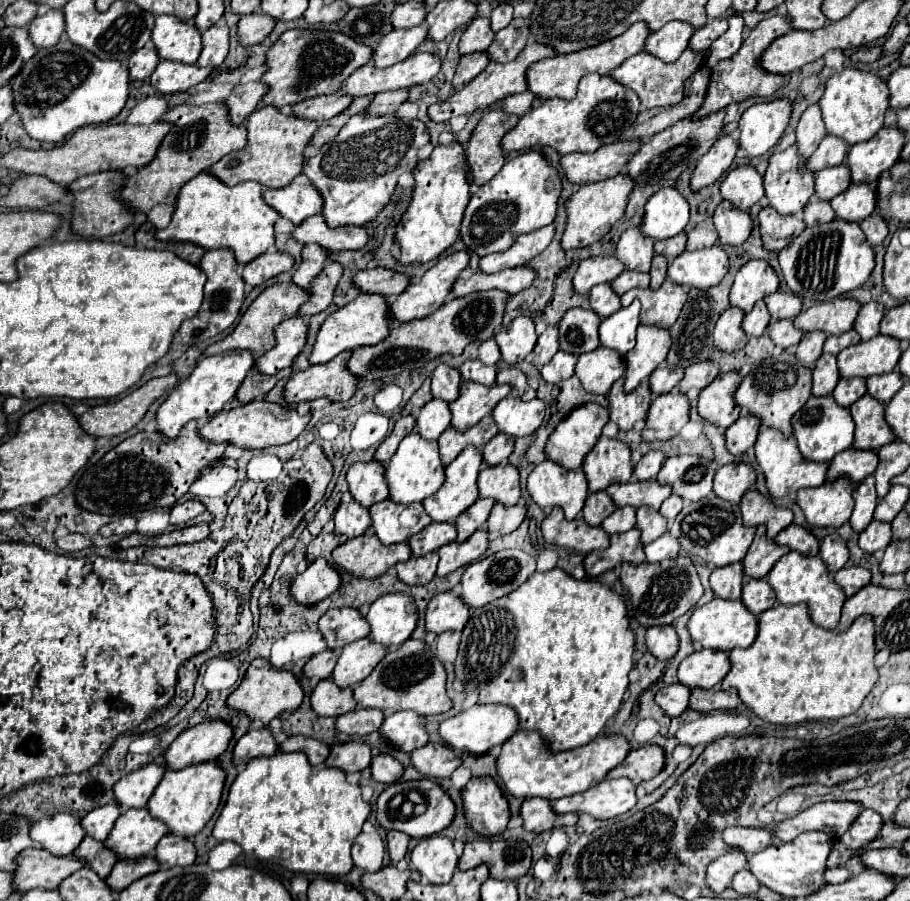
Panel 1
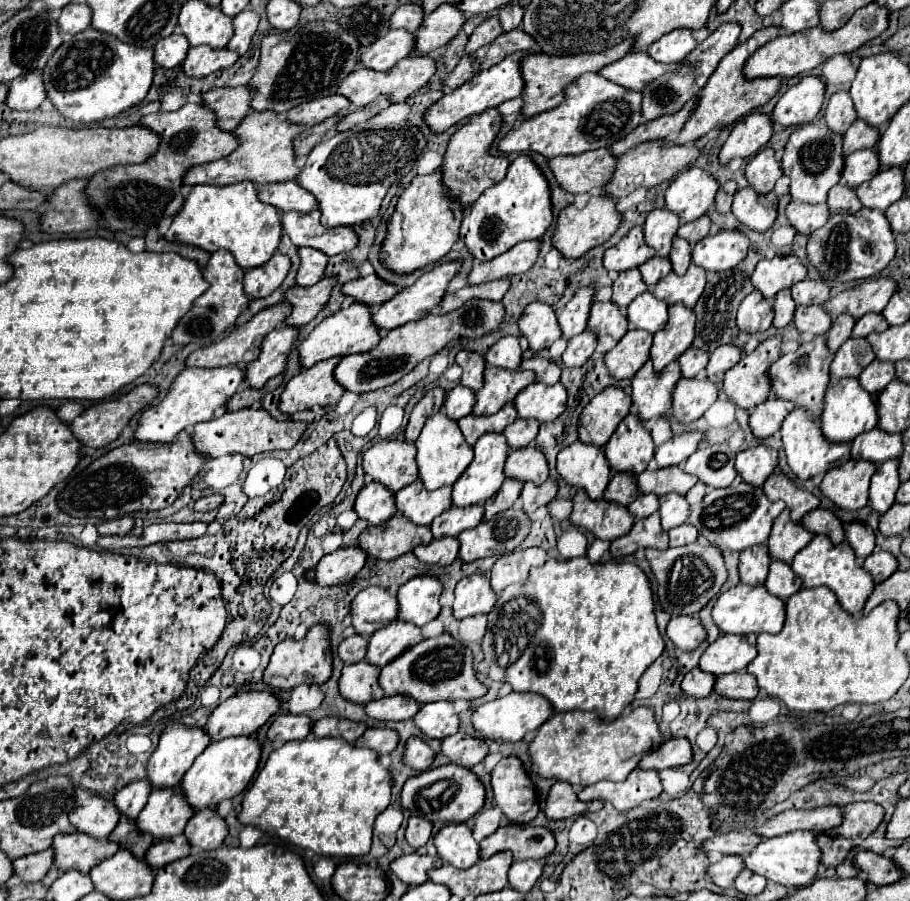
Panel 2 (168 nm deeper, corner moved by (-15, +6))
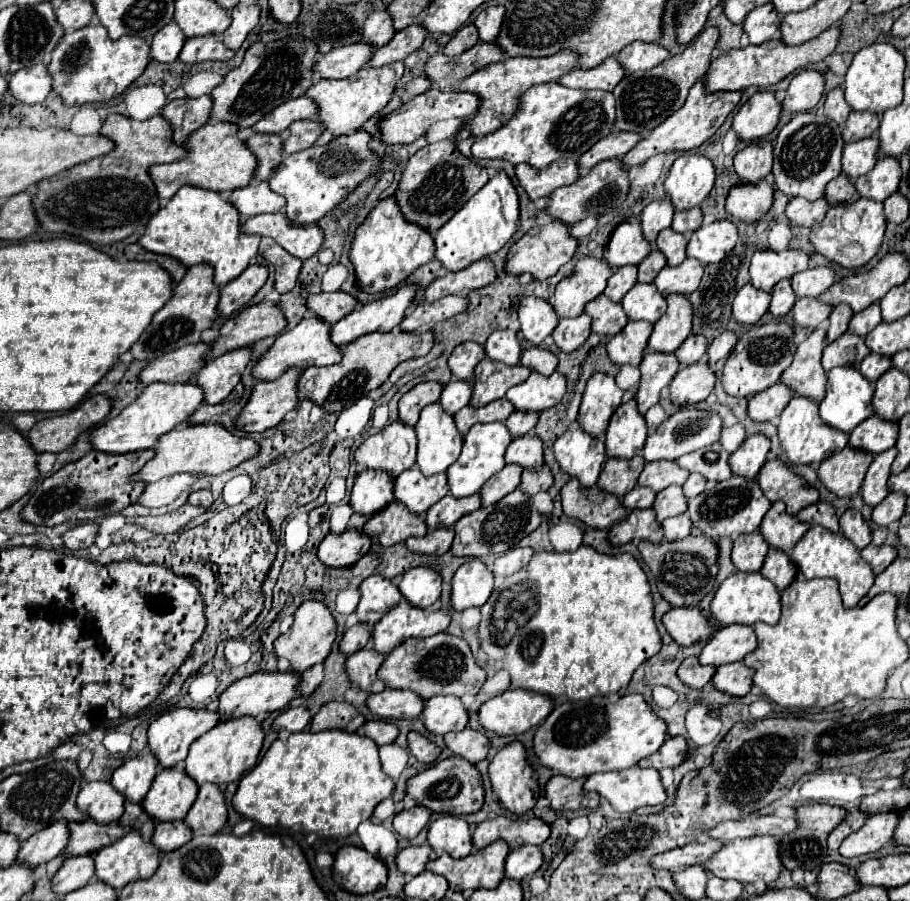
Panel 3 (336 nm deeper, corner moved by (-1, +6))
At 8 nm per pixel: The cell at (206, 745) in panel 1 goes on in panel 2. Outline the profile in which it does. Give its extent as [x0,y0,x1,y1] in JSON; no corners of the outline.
[203,693,277,741]

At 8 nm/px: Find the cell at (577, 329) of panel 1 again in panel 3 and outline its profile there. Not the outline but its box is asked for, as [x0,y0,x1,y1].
[585,295,629,337]

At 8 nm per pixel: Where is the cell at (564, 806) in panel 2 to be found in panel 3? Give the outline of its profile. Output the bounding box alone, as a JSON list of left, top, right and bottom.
[545,775,585,811]

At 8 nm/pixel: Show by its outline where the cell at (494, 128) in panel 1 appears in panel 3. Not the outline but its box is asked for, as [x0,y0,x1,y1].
[393,139,487,233]

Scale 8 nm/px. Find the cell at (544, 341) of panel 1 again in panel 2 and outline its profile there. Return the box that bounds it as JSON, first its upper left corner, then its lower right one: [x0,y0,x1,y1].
[557,287,593,341]

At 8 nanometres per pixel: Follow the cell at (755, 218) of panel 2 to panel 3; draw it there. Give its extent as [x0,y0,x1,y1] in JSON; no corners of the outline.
[727,179,775,223]

